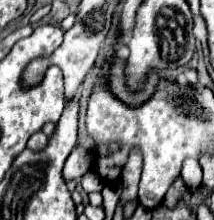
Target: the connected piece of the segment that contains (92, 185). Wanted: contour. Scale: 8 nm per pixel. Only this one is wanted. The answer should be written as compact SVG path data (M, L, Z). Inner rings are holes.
M86 173L86 175L80 179L80 185L84 187L86 193L92 193L92 191L102 191L104 182L96 173Z

